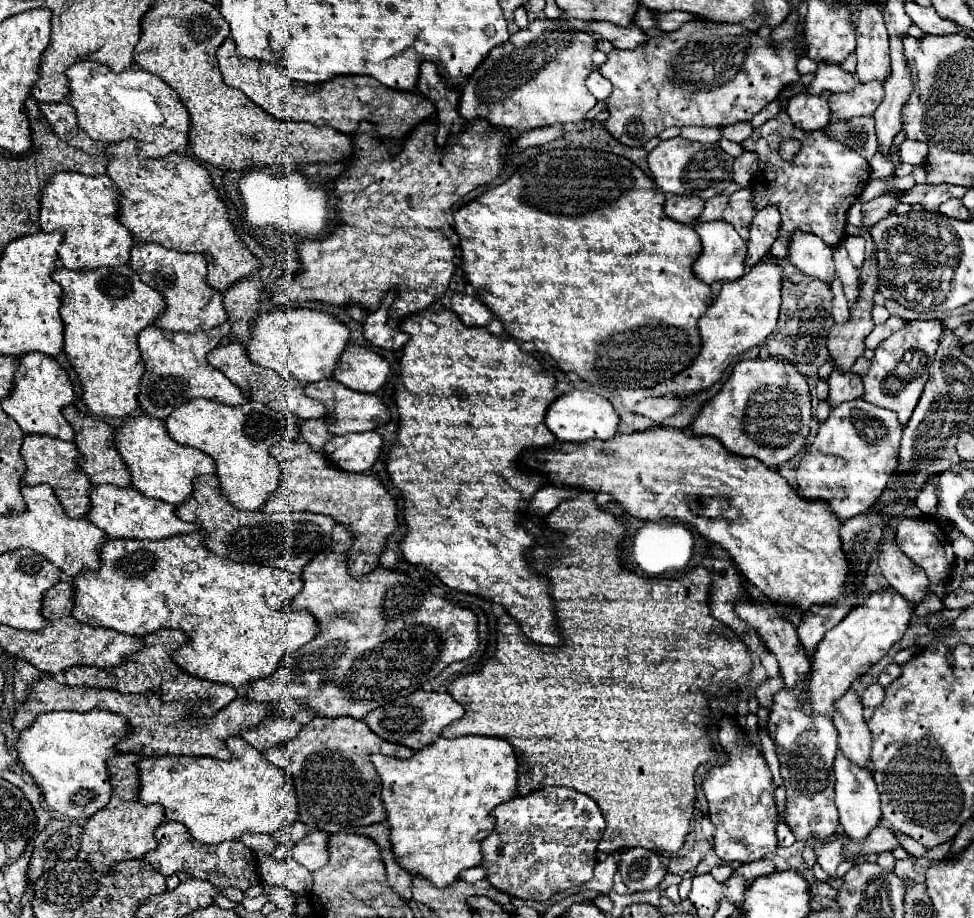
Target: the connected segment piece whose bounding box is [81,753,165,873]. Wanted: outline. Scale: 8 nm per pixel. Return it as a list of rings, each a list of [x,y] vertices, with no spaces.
[[[119,753],[107,763],[113,785],[111,801],[105,809],[97,811],[83,825],[83,835],[81,835],[81,851],[89,855],[89,861],[97,871],[109,873],[113,865],[125,859],[141,859],[157,847],[155,829],[165,821],[163,805],[143,805],[139,801],[139,769],[135,769],[135,761],[141,759],[143,755],[139,753]]]

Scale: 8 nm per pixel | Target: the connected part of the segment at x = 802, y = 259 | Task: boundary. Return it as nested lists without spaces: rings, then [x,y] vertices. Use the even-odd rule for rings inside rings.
[[[795,231],[791,233],[789,241],[789,261],[799,267],[803,273],[817,277],[821,281],[831,283],[835,275],[835,265],[833,265],[833,249],[823,243],[823,239]]]

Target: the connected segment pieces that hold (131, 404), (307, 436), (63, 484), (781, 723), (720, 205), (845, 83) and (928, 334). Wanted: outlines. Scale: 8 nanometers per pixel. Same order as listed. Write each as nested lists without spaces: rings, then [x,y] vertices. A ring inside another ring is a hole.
[[[129,265],[79,271],[59,267],[51,277],[63,287],[63,351],[81,379],[85,405],[101,417],[131,417],[139,407],[137,393],[139,381],[143,379],[143,359],[139,357],[137,337],[141,329],[155,325],[159,313],[167,307],[163,295],[143,285]]]
[[[323,419],[305,421],[299,433],[299,441],[309,443],[315,451],[323,449],[323,445],[327,445],[329,439],[331,439],[331,433],[327,433],[327,423]]]
[[[25,435],[21,453],[27,463],[27,471],[23,477],[25,485],[39,485],[39,483],[51,485],[55,489],[61,505],[65,507],[67,515],[71,515],[71,517],[85,517],[89,513],[89,509],[91,509],[89,491],[91,491],[93,483],[87,477],[87,473],[79,471],[81,453],[73,441],[63,441],[63,439],[47,437],[47,435]]]
[[[891,587],[869,593],[865,603],[855,605],[847,617],[827,631],[823,641],[817,645],[809,675],[809,703],[799,703],[799,689],[781,689],[775,695],[775,703],[769,713],[769,731],[773,743],[777,745],[781,775],[787,787],[785,821],[797,841],[809,841],[815,835],[827,837],[839,829],[833,789],[833,759],[837,755],[837,729],[831,717],[835,711],[833,703],[859,675],[867,673],[869,667],[885,657],[887,651],[905,635],[913,611],[915,603],[907,601],[901,593],[895,593]]]
[[[719,195],[719,197],[711,197],[711,201],[705,203],[705,209],[699,217],[699,221],[713,221],[713,219],[719,219],[723,209],[727,207],[727,201],[729,201],[729,195]]]
[[[819,65],[815,71],[813,81],[807,85],[809,93],[819,95],[821,91],[831,91],[831,93],[841,93],[841,91],[851,91],[855,87],[855,77],[851,73],[845,73],[837,65]]]
[[[939,319],[905,321],[899,331],[895,331],[891,337],[881,341],[879,347],[875,349],[871,369],[869,369],[869,373],[863,375],[863,385],[865,385],[863,399],[869,403],[875,403],[879,407],[895,411],[899,415],[901,425],[905,425],[923,393],[923,385],[927,383],[927,377],[929,377],[927,369],[931,367],[933,355],[939,345],[939,337],[941,337],[941,321]],[[901,361],[907,361],[911,365],[911,369],[897,373],[897,365]]]

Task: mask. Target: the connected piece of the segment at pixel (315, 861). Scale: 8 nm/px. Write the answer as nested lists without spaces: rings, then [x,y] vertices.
[[[313,831],[303,841],[295,843],[291,847],[289,857],[295,859],[297,863],[305,865],[309,871],[315,871],[315,869],[327,865],[327,857],[329,857],[327,841],[329,841],[329,833]]]

